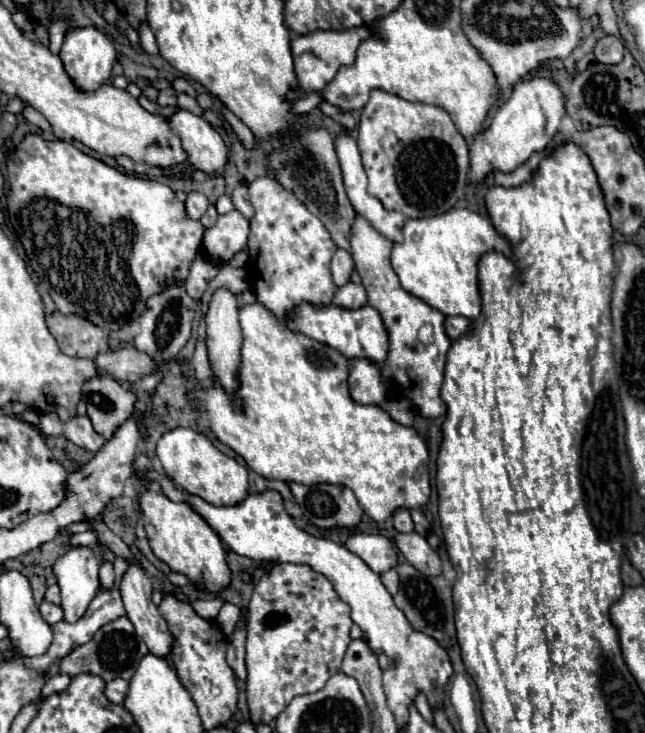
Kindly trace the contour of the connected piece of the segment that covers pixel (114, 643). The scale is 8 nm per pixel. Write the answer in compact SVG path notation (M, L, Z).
M118 618L106 626L102 626L98 630L98 640L90 640L78 648L74 648L68 656L62 658L60 662L60 672L64 674L80 674L80 672L90 672L90 674L98 674L100 678L104 678L106 682L114 680L114 678L122 678L122 680L130 680L136 670L140 660L148 654L146 644L142 642L142 638L138 638L138 634L134 632L134 626L128 618Z

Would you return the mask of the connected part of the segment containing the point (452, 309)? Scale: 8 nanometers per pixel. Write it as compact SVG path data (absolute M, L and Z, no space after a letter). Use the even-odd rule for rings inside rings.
M452 208L430 218L412 218L404 224L404 242L392 248L392 268L406 292L424 300L444 316L478 318L482 300L478 292L478 260L486 252L512 256L512 246L502 236L490 218L466 208Z

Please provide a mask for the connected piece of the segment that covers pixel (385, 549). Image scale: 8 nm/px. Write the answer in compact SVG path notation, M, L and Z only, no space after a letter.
M352 534L344 546L352 554L360 556L376 574L382 574L398 564L394 542L382 534Z

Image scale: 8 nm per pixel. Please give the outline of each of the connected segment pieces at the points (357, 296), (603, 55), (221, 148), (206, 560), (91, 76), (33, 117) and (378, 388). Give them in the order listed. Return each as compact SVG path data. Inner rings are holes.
M348 282L340 288L336 288L332 304L342 306L342 308L360 308L360 306L366 304L366 290L360 284Z
M604 36L594 46L594 54L596 54L596 62L618 64L622 60L622 54L624 54L624 44L616 36Z
M178 110L170 118L170 128L176 136L182 138L182 148L186 150L188 162L192 166L210 178L222 176L228 162L228 148L208 120L188 110Z
M146 490L140 496L140 510L150 548L158 560L168 564L174 572L184 574L202 592L222 592L232 582L232 572L226 564L226 552L218 534L196 514L188 504L170 502L158 490Z
M94 26L74 28L64 38L64 44L62 44L62 50L60 50L60 58L64 62L64 68L66 68L68 76L74 80L74 84L78 84L78 88L82 88L82 90L96 90L112 74L112 66L116 62L116 48Z
M24 106L24 110L22 110L22 114L24 114L24 118L30 122L30 124L34 124L34 126L38 126L40 130L44 130L44 132L50 132L52 128L50 128L50 124L48 124L48 120L38 112L38 110L34 110L32 106Z
M352 360L350 368L350 394L360 404L382 404L386 390L392 390L392 382L382 378L380 366L372 360Z

